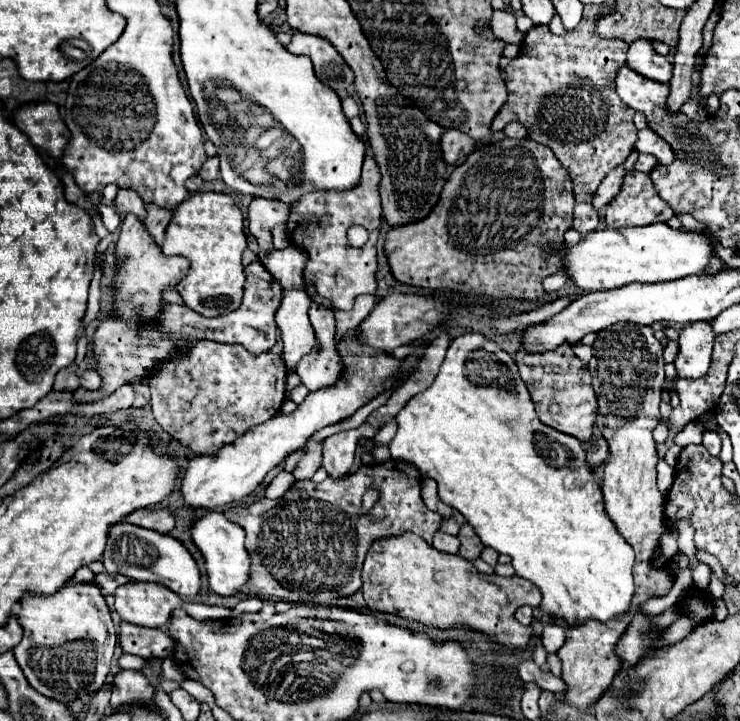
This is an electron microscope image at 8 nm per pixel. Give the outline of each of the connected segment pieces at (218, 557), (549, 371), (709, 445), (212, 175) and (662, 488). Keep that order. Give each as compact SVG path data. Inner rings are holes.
M210 511L204 517L200 517L192 527L192 541L200 549L204 557L204 571L208 575L208 587L210 591L218 595L234 595L246 581L248 581L248 551L244 547L244 529L224 517L224 513Z
M568 343L546 355L528 355L522 349L516 353L516 365L522 381L526 383L540 421L554 427L560 433L572 435L578 441L592 439L592 427L596 419L596 395L590 383L590 373L584 361L580 361Z
M706 431L706 433L704 433L702 445L708 449L708 453L712 453L712 457L718 457L718 455L720 455L722 441L720 441L720 437L718 437L714 431Z
M210 157L204 165L202 165L202 169L200 169L200 177L204 179L204 181L214 181L216 177L218 177L218 157Z
M664 459L658 461L656 469L658 469L658 491L662 493L662 497L666 497L672 487L672 481L674 481L674 469L668 467Z

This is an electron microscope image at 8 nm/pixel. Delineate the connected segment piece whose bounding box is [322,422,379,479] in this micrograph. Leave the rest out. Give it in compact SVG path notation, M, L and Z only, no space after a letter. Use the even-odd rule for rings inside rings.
M365 422L357 429L342 431L334 437L324 439L322 467L328 471L328 475L332 479L340 479L340 477L348 475L348 471L354 463L354 453L356 453L356 447L358 447L358 439L363 435L369 435L373 438L378 430L378 428L374 428L368 422Z

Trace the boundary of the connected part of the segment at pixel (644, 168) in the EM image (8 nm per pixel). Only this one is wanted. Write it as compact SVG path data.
M640 153L638 159L636 159L636 163L634 163L634 169L636 169L636 171L642 171L642 173L648 173L648 171L652 171L652 167L654 167L656 163L658 163L658 161L656 161L654 155L644 155L644 153Z

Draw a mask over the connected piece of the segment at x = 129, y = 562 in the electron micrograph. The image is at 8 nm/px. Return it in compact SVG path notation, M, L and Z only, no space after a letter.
M118 521L110 527L102 563L108 573L122 573L132 581L156 581L180 597L196 597L200 589L200 571L196 561L180 541L158 531L136 527L128 521Z

